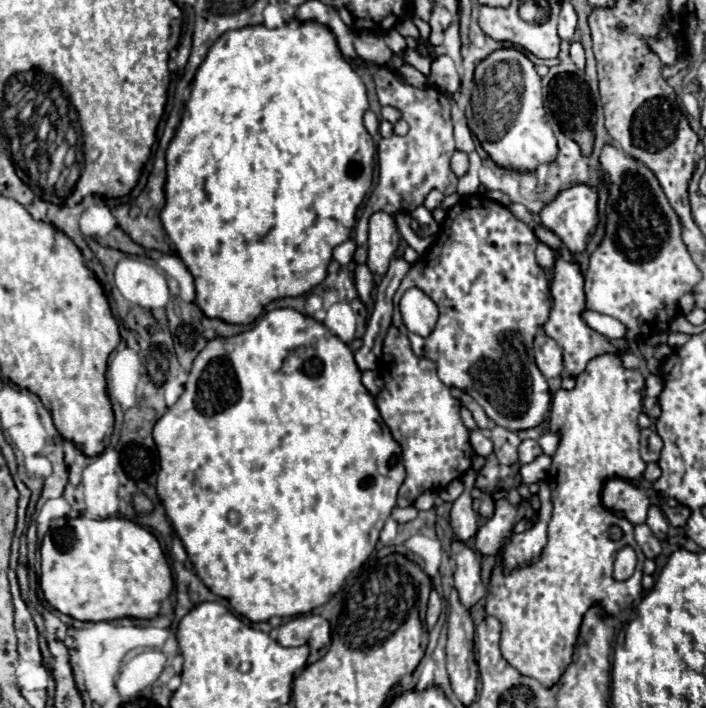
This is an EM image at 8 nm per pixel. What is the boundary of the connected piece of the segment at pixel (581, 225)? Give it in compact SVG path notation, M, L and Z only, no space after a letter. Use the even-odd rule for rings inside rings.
M576 184L576 188L568 188L564 192L560 192L552 204L544 206L540 216L538 216L538 222L544 228L552 230L562 240L562 246L566 250L570 250L572 254L578 254L578 252L586 250L586 244L588 244L590 236L594 234L594 228L596 228L596 204L598 204L596 188L590 188L586 184Z

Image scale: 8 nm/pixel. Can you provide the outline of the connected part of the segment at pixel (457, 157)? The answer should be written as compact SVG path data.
M456 150L452 156L452 170L456 172L456 176L464 176L468 170L468 154Z

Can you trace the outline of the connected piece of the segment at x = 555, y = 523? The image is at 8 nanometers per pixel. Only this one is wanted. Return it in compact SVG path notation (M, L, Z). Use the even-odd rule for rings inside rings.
M606 352L592 358L588 362L590 372L584 370L580 376L576 376L576 386L572 390L558 390L554 394L552 410L550 410L550 432L560 434L560 444L552 458L552 466L548 474L548 484L552 488L552 504L554 504L552 520L548 524L548 544L536 564L516 568L508 576L504 576L502 566L498 566L494 568L490 578L492 590L488 592L486 614L492 614L502 622L502 640L500 640L502 656L520 674L532 676L548 686L556 684L564 668L568 668L582 616L592 604L602 604L606 614L616 614L620 612L622 606L626 606L624 598L630 598L630 604L634 604L644 594L640 580L642 580L642 568L646 556L642 554L640 546L634 540L634 526L626 518L604 508L600 500L600 492L606 480L614 476L626 480L638 480L646 468L646 462L640 458L638 452L638 438L640 438L638 414L642 412L644 378L640 370L626 370L622 366L622 354L624 352ZM612 526L618 526L622 534L628 538L628 542L614 542L608 536L608 530ZM622 546L634 548L638 556L638 566L628 580L618 582L612 576L612 564Z

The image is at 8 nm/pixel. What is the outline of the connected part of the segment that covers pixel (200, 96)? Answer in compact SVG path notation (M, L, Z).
M292 19L280 28L266 26L244 26L240 30L224 32L216 44L208 50L206 60L200 64L194 82L190 100L186 102L184 116L176 136L172 138L166 152L166 184L164 196L166 204L162 208L160 220L168 232L176 254L182 258L196 284L196 306L208 316L218 318L228 324L252 324L262 308L286 296L304 296L314 286L326 278L328 264L332 260L332 250L350 238L352 226L356 222L356 210L372 184L374 174L374 142L362 124L362 116L368 110L366 88L360 76L354 72L348 60L338 50L336 38L330 28L324 28L316 22L302 22Z

